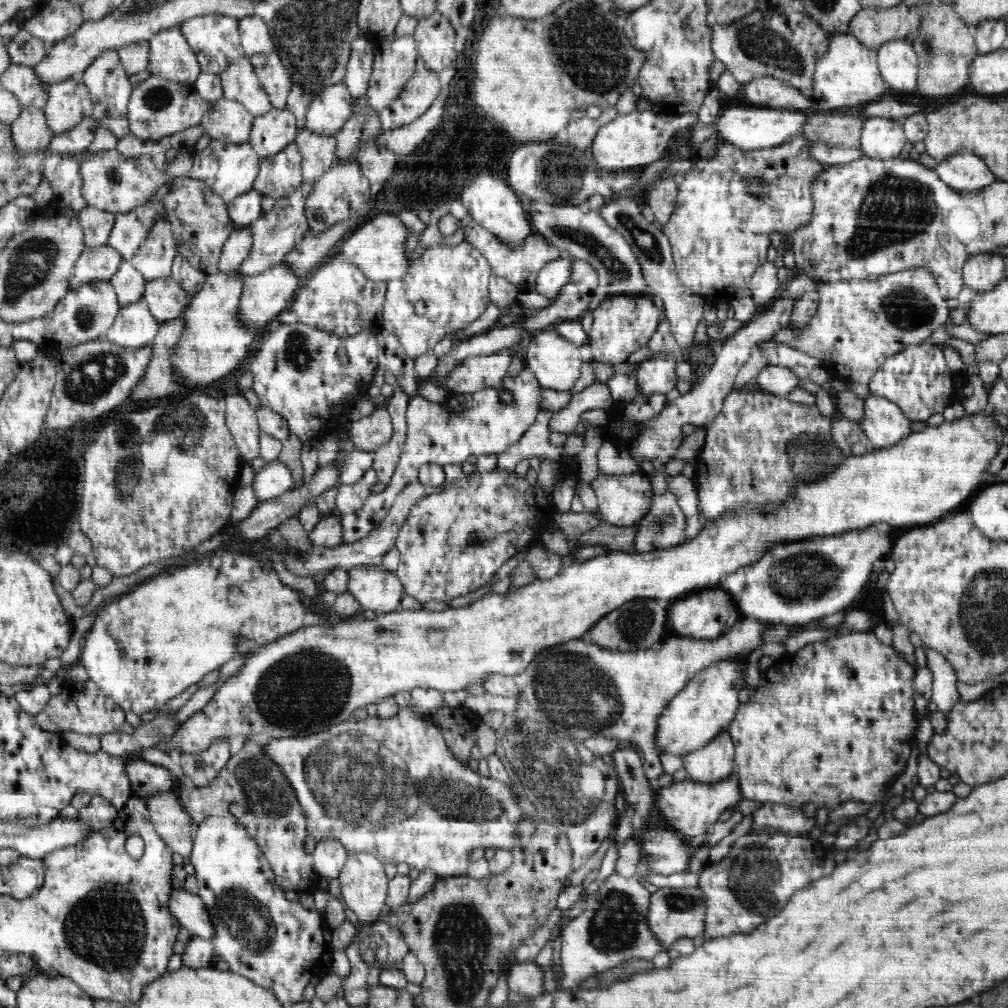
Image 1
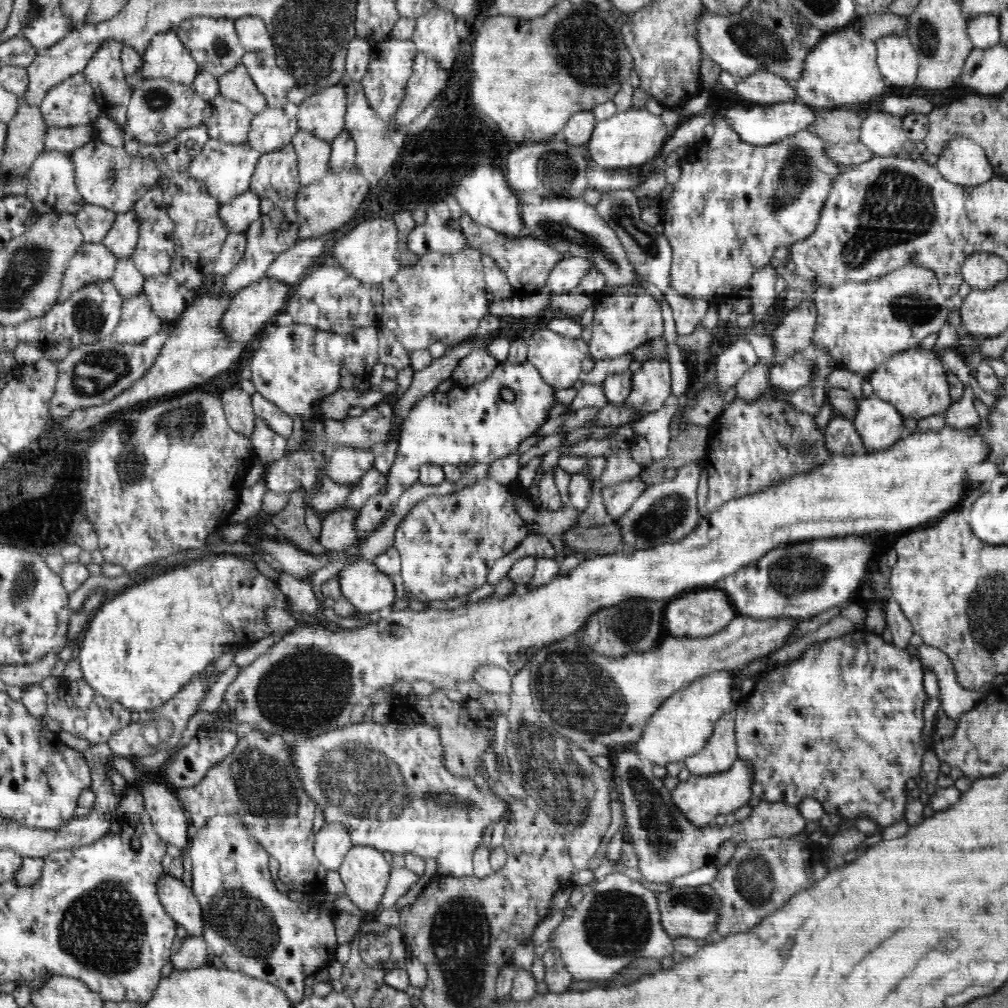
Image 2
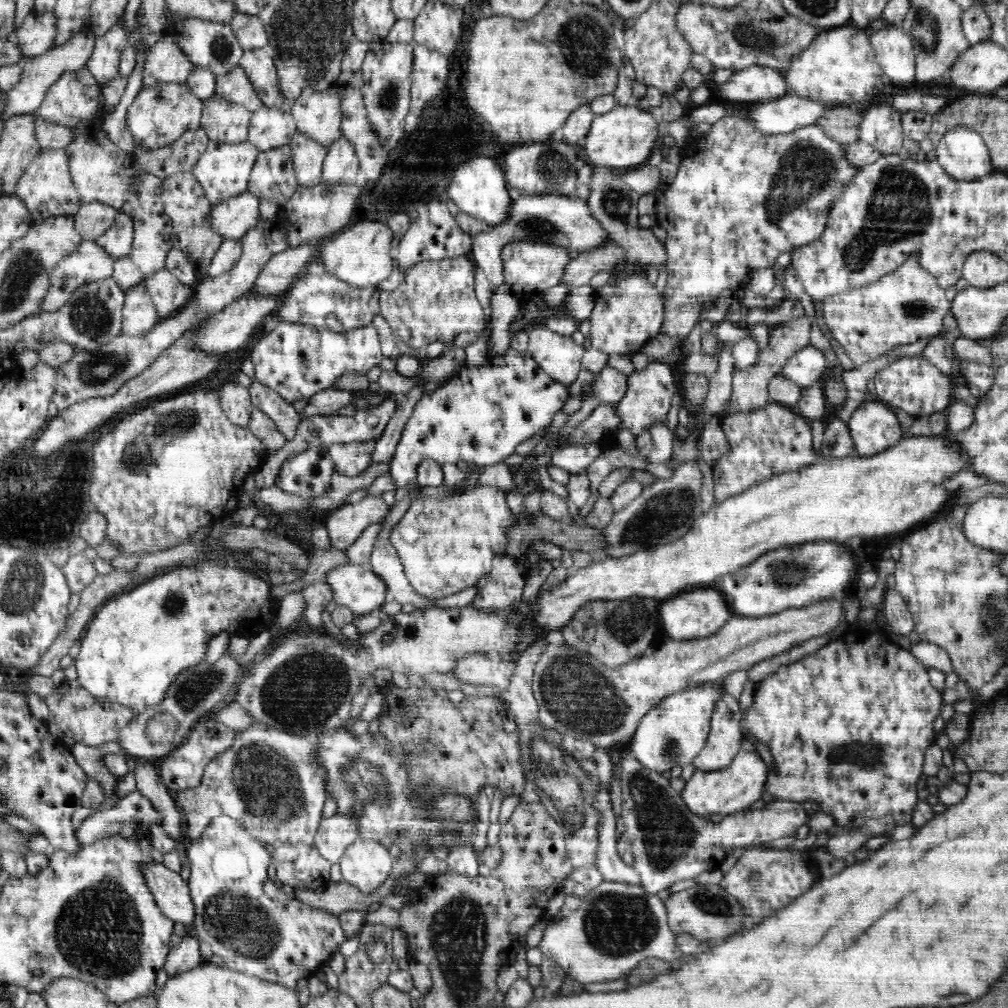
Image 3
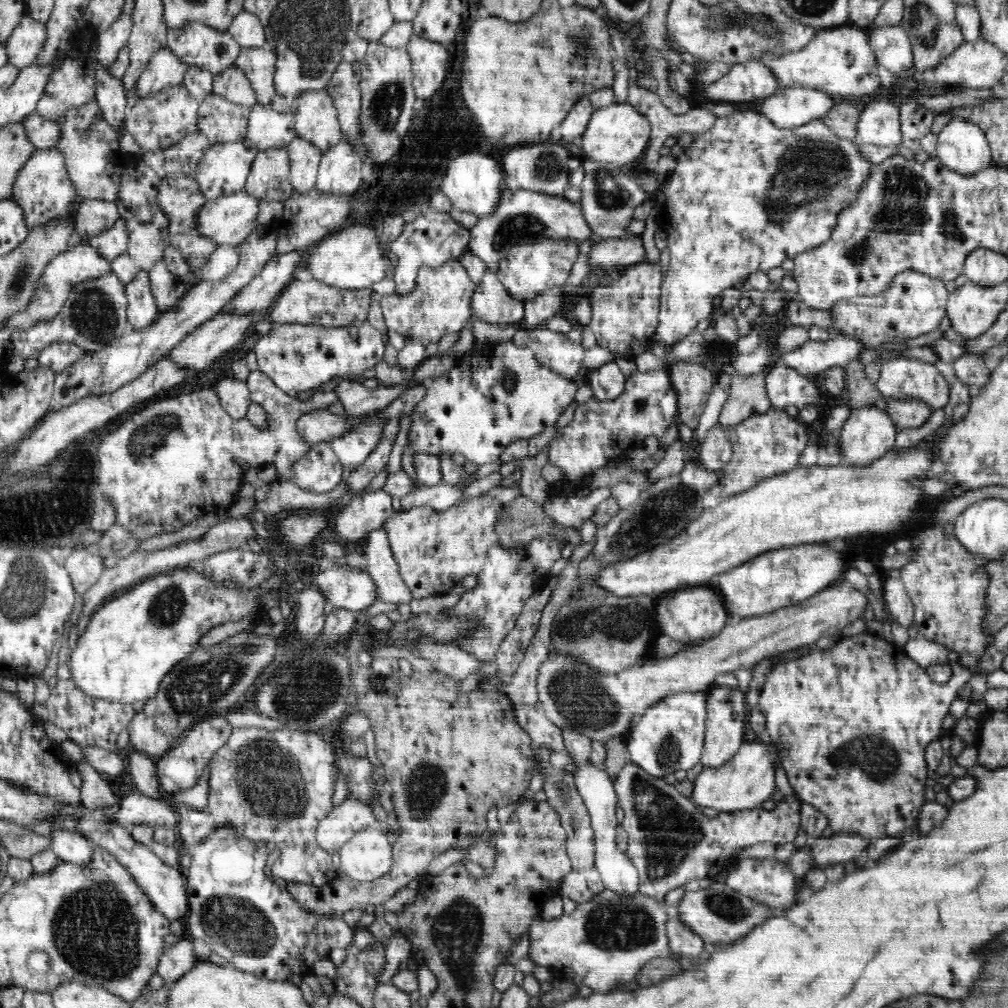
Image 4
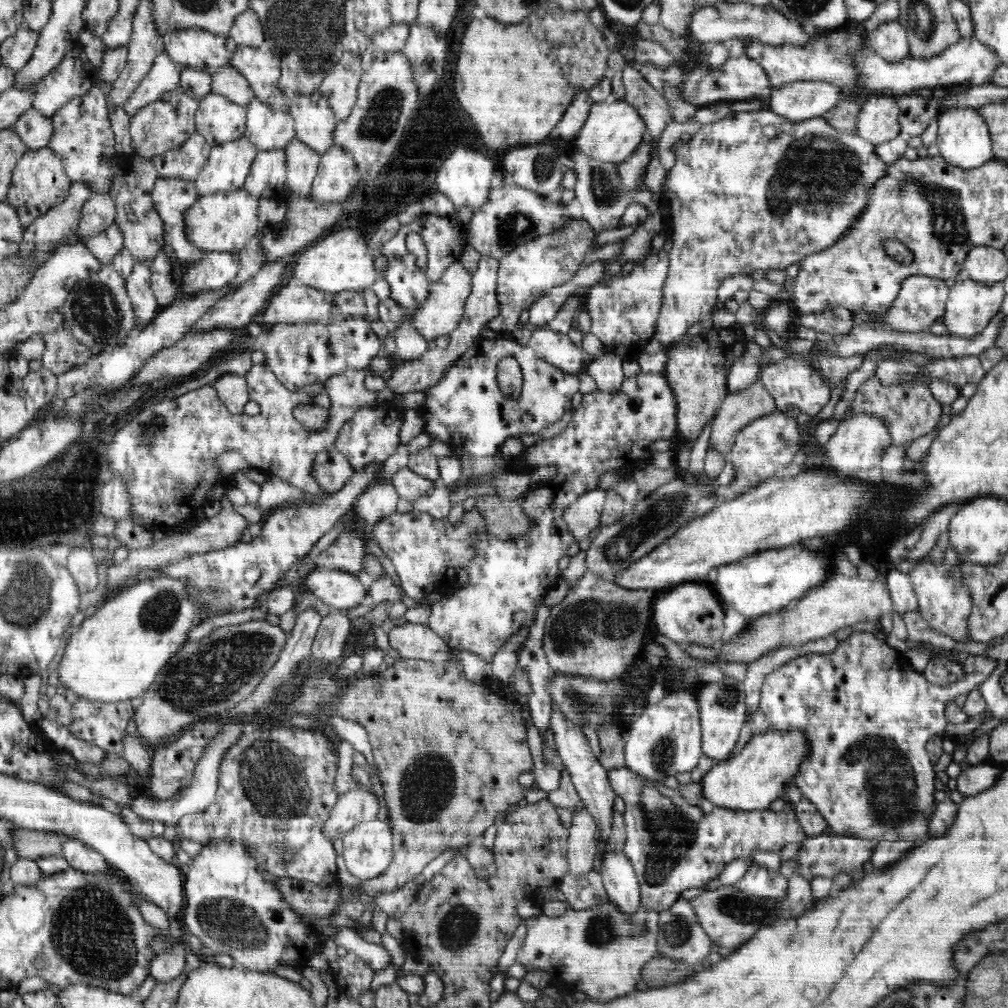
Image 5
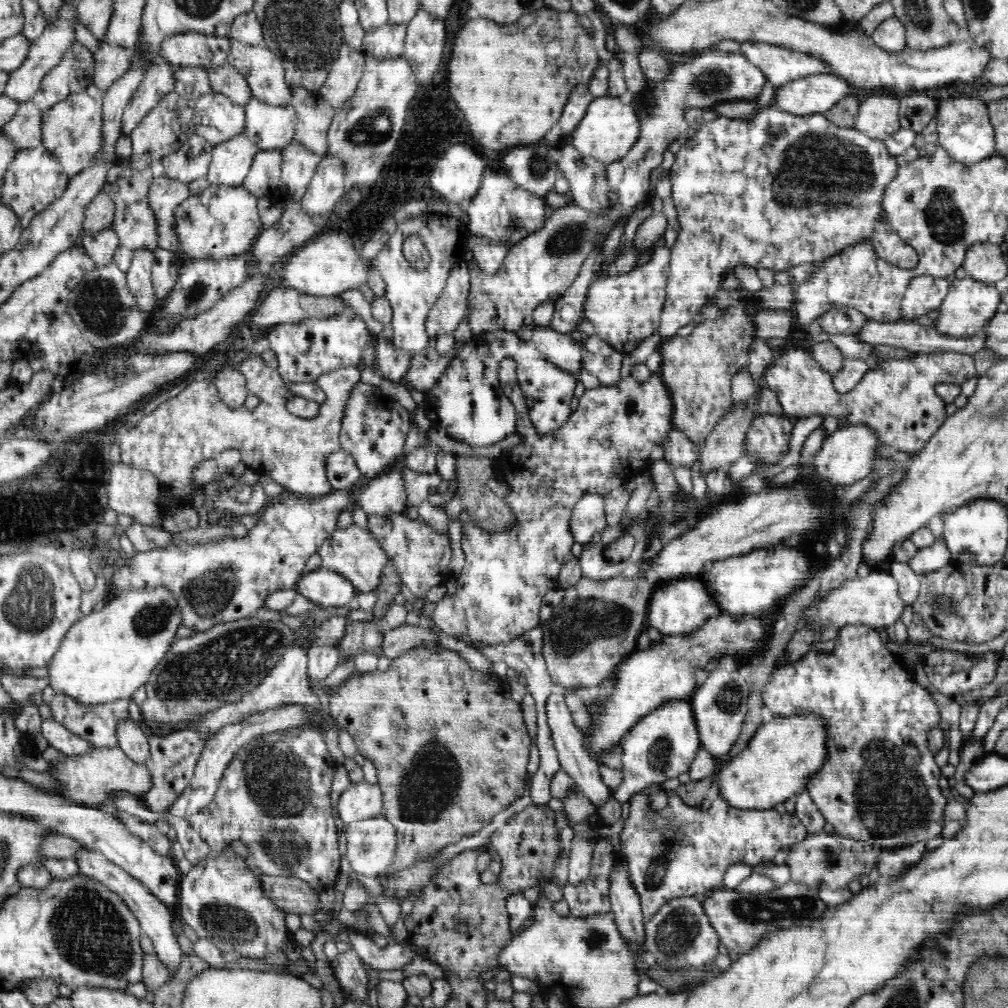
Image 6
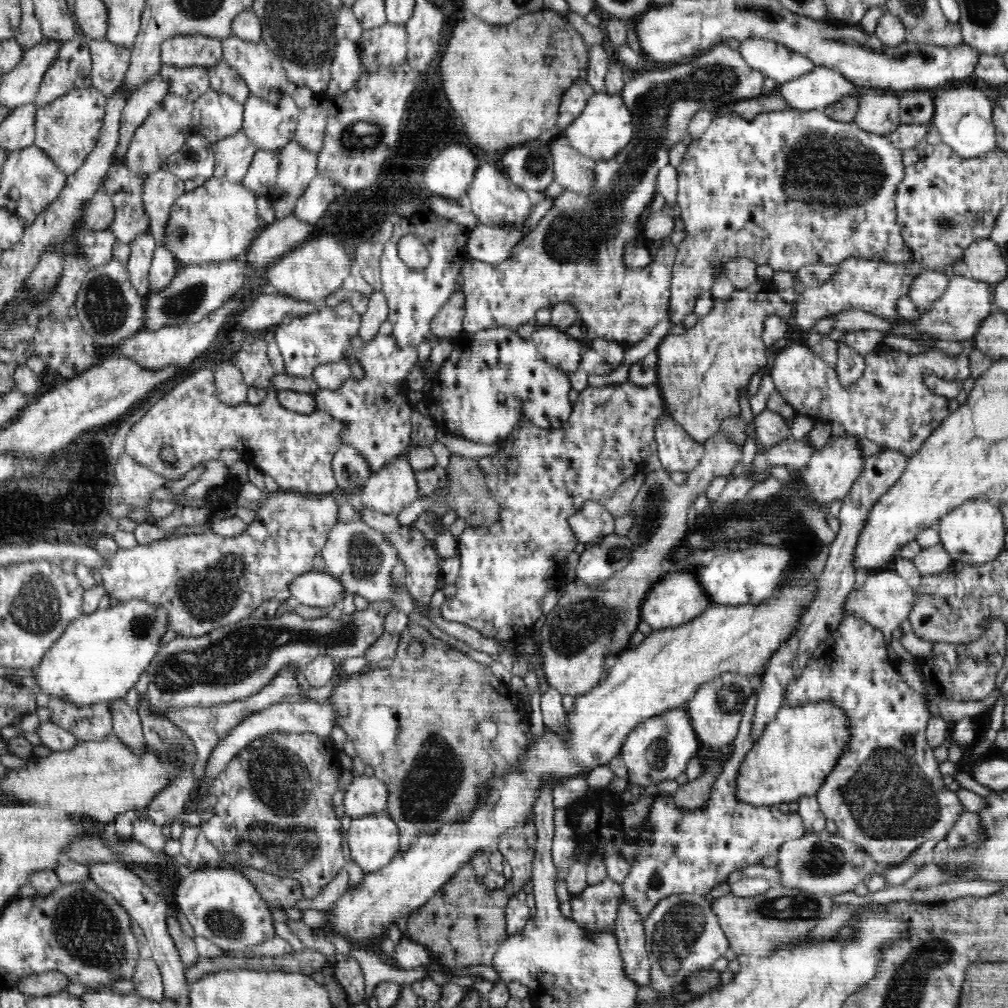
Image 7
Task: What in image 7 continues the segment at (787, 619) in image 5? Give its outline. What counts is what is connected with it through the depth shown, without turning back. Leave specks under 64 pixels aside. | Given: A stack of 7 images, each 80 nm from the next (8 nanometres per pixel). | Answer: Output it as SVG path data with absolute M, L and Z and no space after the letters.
M894 570L871 573L860 588L854 587L850 591L844 613L846 613L845 616L858 616L866 620L874 628L880 629L888 641L891 639L892 630L909 618L916 600L920 600L920 591L922 591L922 585L907 584L907 581Z

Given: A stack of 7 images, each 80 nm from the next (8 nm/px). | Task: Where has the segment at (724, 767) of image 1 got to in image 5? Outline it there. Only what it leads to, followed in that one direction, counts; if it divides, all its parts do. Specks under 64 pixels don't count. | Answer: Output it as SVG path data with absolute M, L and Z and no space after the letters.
M724 675L723 681L704 683L695 691L700 709L702 751L716 763L725 761L732 754L746 718L744 683Z

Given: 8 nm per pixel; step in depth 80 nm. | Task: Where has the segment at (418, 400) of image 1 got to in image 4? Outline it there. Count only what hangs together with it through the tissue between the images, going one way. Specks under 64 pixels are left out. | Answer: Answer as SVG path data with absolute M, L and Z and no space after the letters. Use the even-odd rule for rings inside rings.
M512 341L496 342L496 346L482 346L482 348L476 348L475 346L464 353L464 358L460 360L460 364L456 368L450 370L450 374L443 374L442 378L438 377L433 381L430 381L426 385L426 396L416 404L413 408L411 414L411 427L408 433L408 443L407 446L411 446L416 453L426 452L428 454L434 454L438 459L451 459L452 454L462 454L466 461L484 465L492 464L500 459L500 454L506 450L506 446L510 442L516 442L516 440L529 440L536 434L541 434L548 428L556 423L558 417L574 400L575 394L577 393L579 387L579 378L572 379L571 377L560 376L558 372L554 372L551 368L548 368L547 365L542 364L539 360L536 360L535 352L530 347L518 347L514 345ZM511 370L515 374L515 383L511 389L508 389L504 385L504 378L506 378L506 372Z

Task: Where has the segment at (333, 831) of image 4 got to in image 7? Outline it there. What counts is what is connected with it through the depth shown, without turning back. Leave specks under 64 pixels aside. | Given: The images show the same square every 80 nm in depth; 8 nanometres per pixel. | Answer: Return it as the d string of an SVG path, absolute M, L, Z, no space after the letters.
M365 775L353 778L345 790L343 805L351 820L372 813L380 813L387 808L389 792L383 780Z

